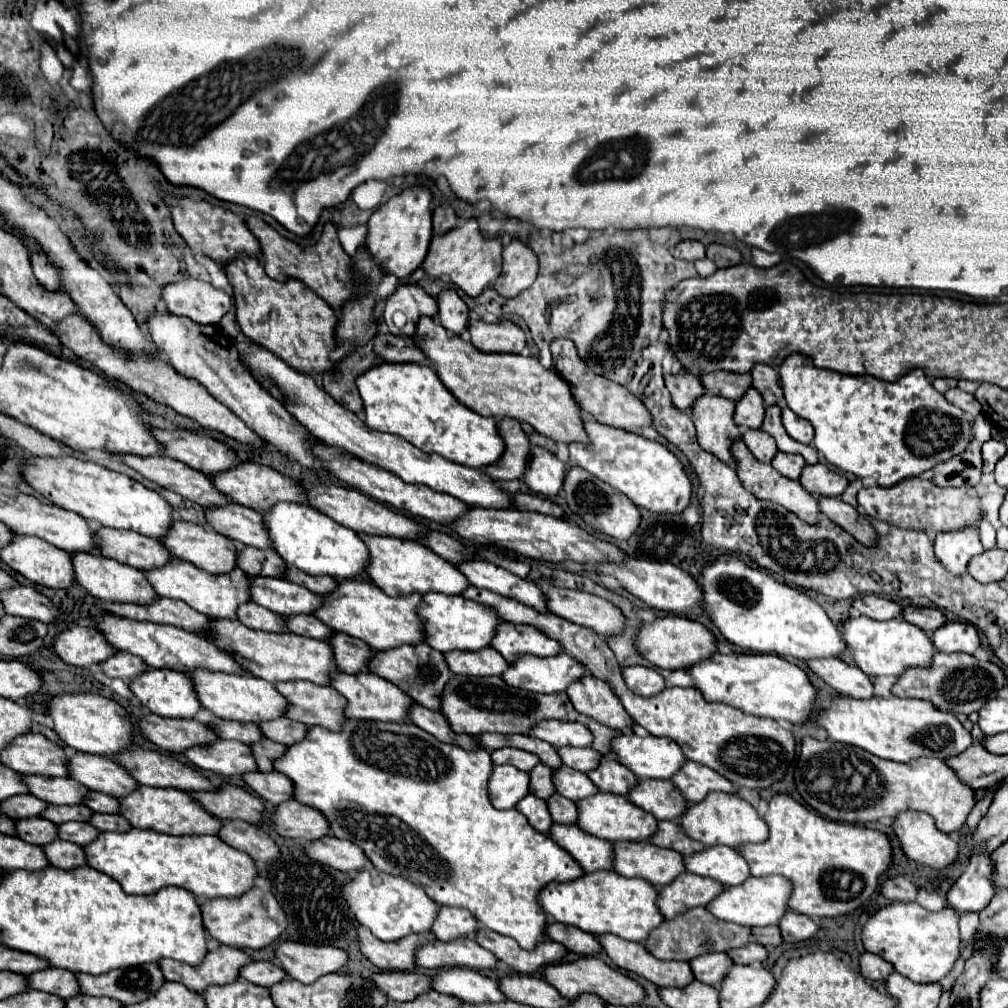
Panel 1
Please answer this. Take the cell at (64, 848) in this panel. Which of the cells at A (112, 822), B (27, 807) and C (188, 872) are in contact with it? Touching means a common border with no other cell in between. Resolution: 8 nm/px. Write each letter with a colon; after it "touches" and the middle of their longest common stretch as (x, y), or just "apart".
A: apart
B: apart
C: touches (86, 856)

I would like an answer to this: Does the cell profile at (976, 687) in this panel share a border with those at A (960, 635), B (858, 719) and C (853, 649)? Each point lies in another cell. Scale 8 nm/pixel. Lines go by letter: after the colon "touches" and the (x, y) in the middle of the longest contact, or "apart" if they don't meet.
A: touches (956, 652)
B: touches (926, 700)
C: touches (920, 667)

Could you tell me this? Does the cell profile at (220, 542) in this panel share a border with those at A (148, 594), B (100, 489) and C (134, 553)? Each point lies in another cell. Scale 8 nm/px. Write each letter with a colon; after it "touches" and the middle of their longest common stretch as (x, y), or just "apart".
A: apart
B: touches (169, 528)
C: touches (168, 550)

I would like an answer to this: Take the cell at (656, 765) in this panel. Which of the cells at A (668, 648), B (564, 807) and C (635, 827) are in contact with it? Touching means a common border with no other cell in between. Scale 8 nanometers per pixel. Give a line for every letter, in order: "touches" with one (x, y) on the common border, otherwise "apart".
A: apart
B: apart
C: apart

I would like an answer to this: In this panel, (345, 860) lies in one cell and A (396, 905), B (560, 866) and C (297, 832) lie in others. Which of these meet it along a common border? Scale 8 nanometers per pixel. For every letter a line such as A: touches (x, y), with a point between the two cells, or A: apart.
A: touches (361, 869)
B: touches (354, 844)
C: touches (318, 839)

